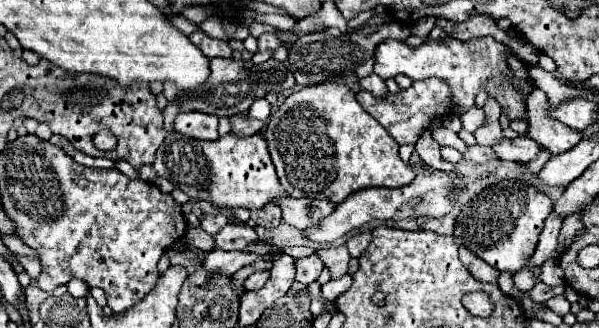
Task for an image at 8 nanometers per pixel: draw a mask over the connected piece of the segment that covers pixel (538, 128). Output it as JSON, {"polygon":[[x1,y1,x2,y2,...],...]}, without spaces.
{"polygon":[[534,88,528,94,528,118,530,118,528,134,540,146,546,146,548,150,552,150,552,154,566,152,582,140,582,134,572,130,570,126,564,126,558,120,548,118,548,110,542,102,542,94,544,92,540,88]]}

